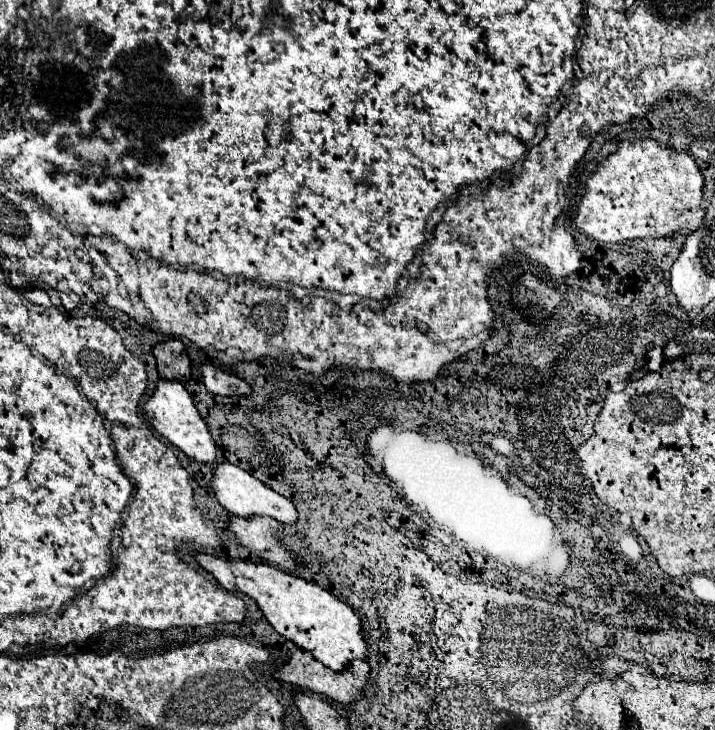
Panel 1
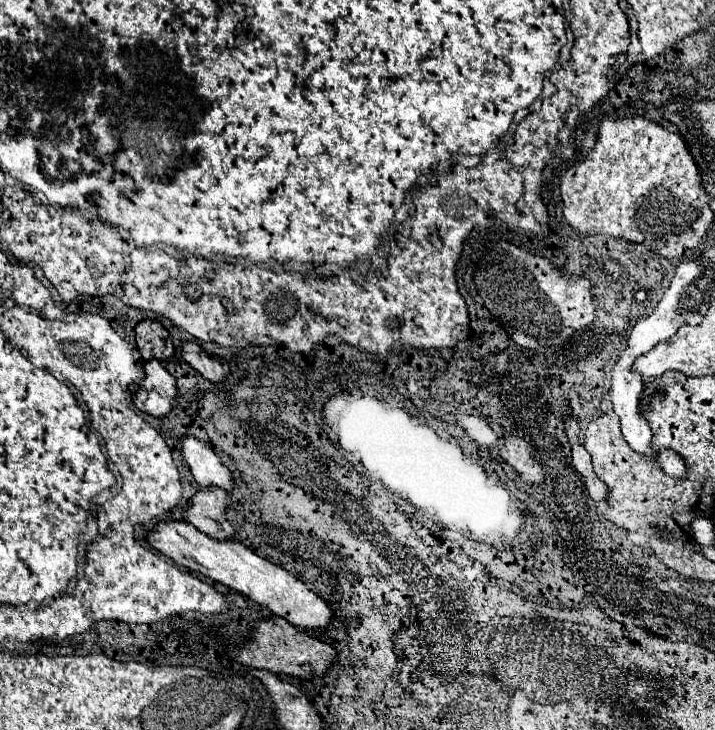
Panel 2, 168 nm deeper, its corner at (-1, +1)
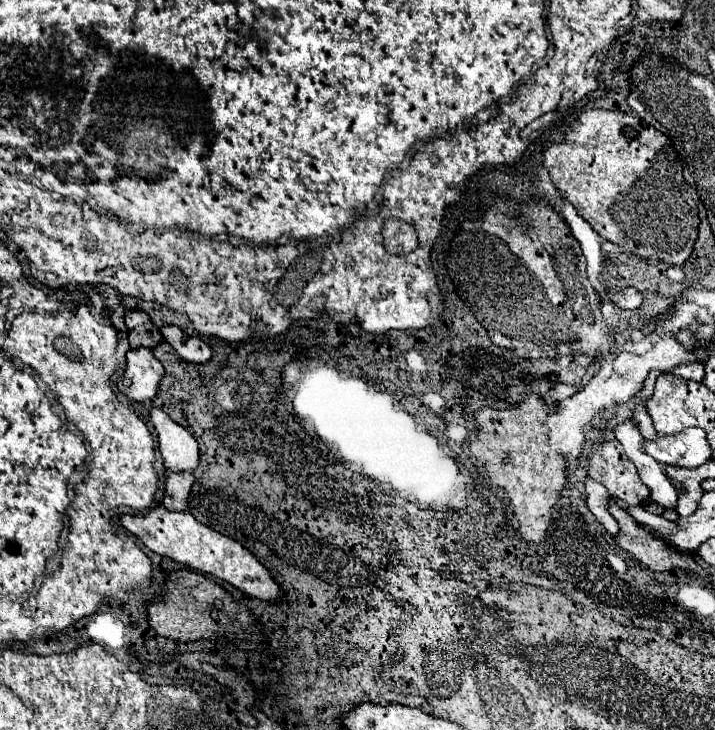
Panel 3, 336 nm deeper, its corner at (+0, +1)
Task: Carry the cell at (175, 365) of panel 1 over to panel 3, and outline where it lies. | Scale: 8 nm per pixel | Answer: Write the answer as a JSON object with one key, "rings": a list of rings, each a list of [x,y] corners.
{"rings":[[[130,309],[124,315],[126,327],[128,327],[128,337],[130,337],[130,347],[138,349],[138,347],[156,347],[162,341],[160,331],[154,327],[154,323],[150,321],[150,317],[144,311],[138,309]]]}

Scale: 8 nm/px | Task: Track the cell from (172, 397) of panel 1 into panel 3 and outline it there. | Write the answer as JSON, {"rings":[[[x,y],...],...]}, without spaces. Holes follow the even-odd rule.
{"rings":[[[130,349],[126,353],[126,371],[116,385],[132,401],[152,401],[162,375],[164,367],[150,353],[150,349]],[[122,379],[130,379],[130,385],[126,387]]]}

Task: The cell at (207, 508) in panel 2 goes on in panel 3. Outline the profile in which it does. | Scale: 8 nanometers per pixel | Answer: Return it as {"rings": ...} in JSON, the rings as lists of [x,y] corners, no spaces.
{"rings":[[[186,471],[168,473],[162,505],[170,511],[184,511],[192,483],[194,483],[192,473],[186,473]]]}

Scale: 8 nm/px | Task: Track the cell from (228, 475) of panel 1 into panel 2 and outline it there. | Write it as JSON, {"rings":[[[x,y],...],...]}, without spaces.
{"rings":[[[185,437],[181,451],[185,461],[191,467],[195,481],[203,489],[209,489],[211,485],[215,485],[225,491],[233,491],[235,487],[233,473],[221,463],[221,459],[213,453],[213,449],[209,449],[205,443],[197,441],[195,437]]]}

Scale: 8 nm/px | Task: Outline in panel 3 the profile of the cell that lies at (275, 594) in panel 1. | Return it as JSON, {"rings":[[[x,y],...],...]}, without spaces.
{"rings":[[[158,505],[140,515],[120,515],[120,523],[124,529],[128,529],[132,535],[136,535],[150,551],[154,551],[158,555],[164,555],[190,569],[214,575],[214,577],[234,585],[236,589],[248,593],[252,597],[258,597],[262,601],[278,601],[284,597],[282,589],[270,577],[268,569],[248,549],[244,549],[234,539],[220,535],[214,529],[198,523],[190,513],[168,511],[166,507]]]}

